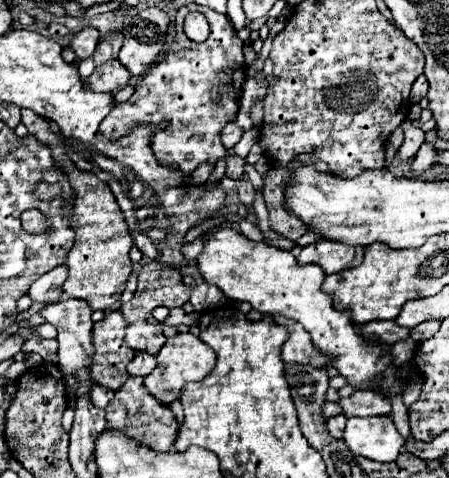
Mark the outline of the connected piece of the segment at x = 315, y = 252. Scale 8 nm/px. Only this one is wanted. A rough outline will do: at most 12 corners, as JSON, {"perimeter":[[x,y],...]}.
{"perimeter":[[319,240],[305,246],[299,264],[335,274],[363,262],[363,248]]}

